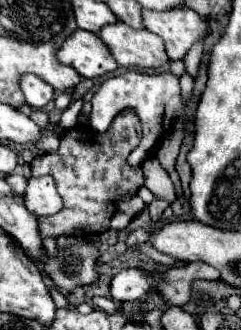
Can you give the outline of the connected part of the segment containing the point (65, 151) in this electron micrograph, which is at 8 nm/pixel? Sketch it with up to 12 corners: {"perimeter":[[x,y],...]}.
{"perimeter":[[122,110],[106,134],[70,128],[32,176],[52,176],[62,210],[40,234],[110,228],[114,200],[144,176],[126,164],[142,130]]}

